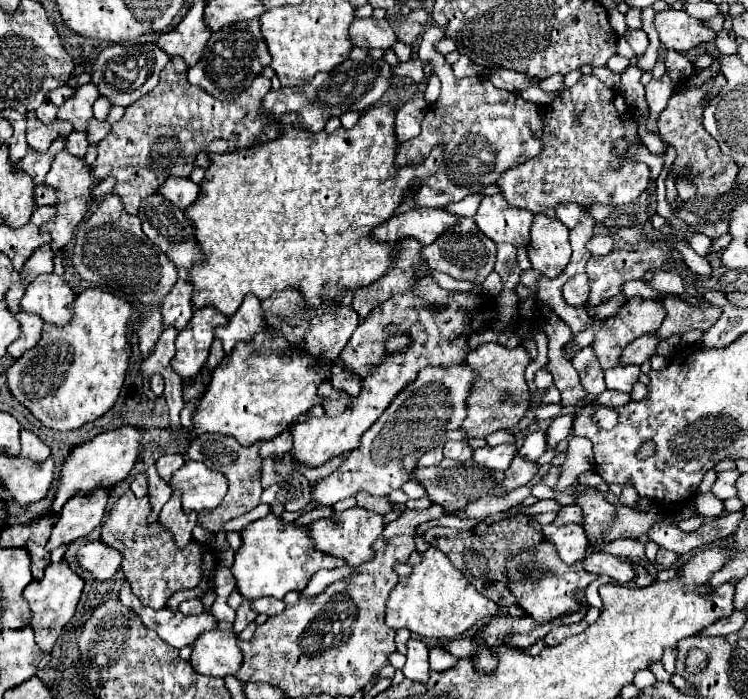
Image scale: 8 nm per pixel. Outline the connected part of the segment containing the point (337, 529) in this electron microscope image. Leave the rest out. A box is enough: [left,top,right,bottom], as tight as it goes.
[307,506,383,566]

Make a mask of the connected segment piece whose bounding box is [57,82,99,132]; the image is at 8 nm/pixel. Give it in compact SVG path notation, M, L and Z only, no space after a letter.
M89 82L85 86L75 88L75 94L65 100L59 110L57 110L57 118L59 120L67 120L73 124L75 130L85 132L87 130L87 122L93 118L93 102L99 98L97 88Z

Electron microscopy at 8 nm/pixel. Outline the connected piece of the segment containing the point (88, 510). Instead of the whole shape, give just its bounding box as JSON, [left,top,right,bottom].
[45,488,109,552]

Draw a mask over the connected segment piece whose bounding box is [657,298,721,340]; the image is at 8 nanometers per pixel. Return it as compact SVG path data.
M681 298L677 302L665 300L663 306L667 310L667 318L657 330L661 340L667 340L669 336L675 336L675 334L681 336L687 330L707 330L721 316L719 306L689 306Z

